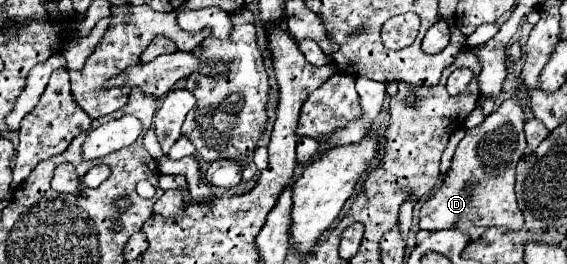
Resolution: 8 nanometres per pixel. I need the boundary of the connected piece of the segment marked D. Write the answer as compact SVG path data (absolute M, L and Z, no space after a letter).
M522 89L514 93L514 97L506 99L498 111L490 113L484 123L466 131L466 137L456 147L452 157L452 165L446 173L446 179L440 189L434 191L420 207L420 227L439 231L458 229L466 232L472 223L496 223L496 227L520 229L524 225L522 211L516 203L514 183L516 183L516 163L524 155L526 139L524 139L524 101L526 95Z

